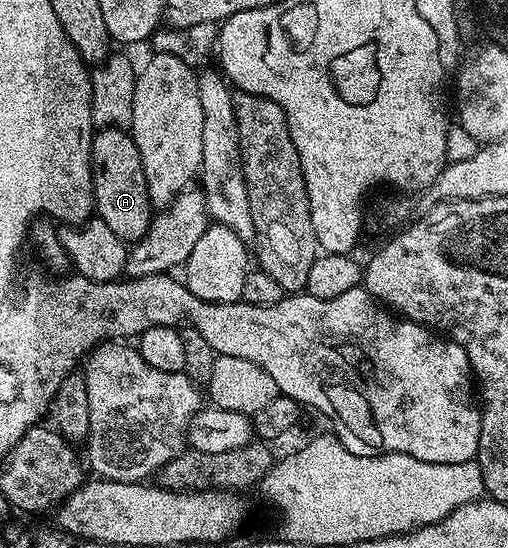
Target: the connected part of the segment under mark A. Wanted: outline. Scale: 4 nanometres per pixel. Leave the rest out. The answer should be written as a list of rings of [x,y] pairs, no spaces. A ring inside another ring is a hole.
[[[123,128],[98,129],[91,138],[91,170],[95,178],[95,181],[93,182],[93,190],[95,191],[95,212],[97,213],[98,219],[103,220],[105,226],[109,226],[109,230],[113,230],[113,234],[117,234],[117,238],[121,238],[125,242],[134,242],[141,239],[141,237],[151,228],[153,205],[149,198],[149,186],[145,182],[145,170],[141,166],[141,154],[133,142],[130,131],[124,130]]]

